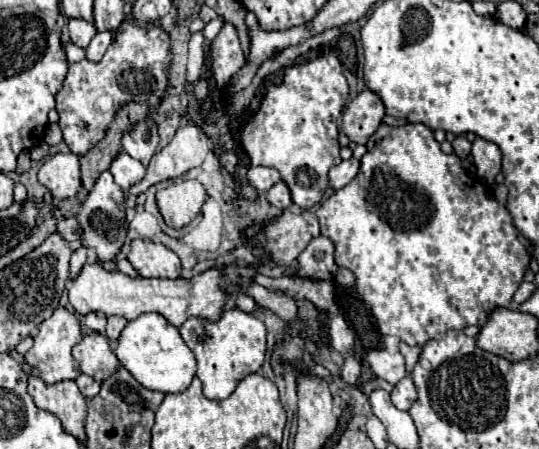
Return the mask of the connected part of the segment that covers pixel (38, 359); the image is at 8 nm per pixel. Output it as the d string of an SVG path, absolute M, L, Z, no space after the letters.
M56 308L54 314L44 320L38 328L38 334L34 336L34 346L26 352L26 362L38 370L40 378L46 384L54 384L60 380L76 380L80 376L80 366L72 358L72 346L82 340L82 328L78 324L78 318L66 310L66 308Z

